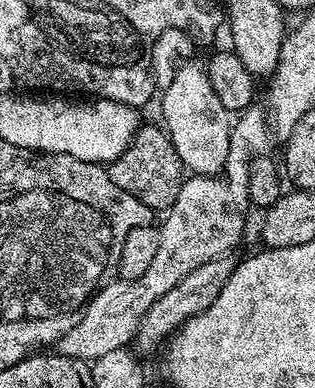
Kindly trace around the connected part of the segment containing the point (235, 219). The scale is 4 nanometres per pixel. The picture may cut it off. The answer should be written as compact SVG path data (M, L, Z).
M250 106L236 117L229 134L229 157L220 176L194 176L190 175L179 190L179 198L175 198L172 208L164 213L165 221L159 224L159 251L151 266L139 278L134 280L114 279L114 284L106 283L100 290L94 292L92 300L85 305L79 322L67 330L67 334L58 340L55 348L62 356L70 356L76 360L92 362L103 358L103 354L111 354L111 350L126 347L137 335L137 328L141 325L143 314L151 308L153 303L167 290L171 290L191 270L203 266L203 262L211 262L211 258L224 256L234 251L233 247L241 240L245 232L245 211L251 208L248 196L249 163L266 151L269 144L269 120L265 112L258 106Z

